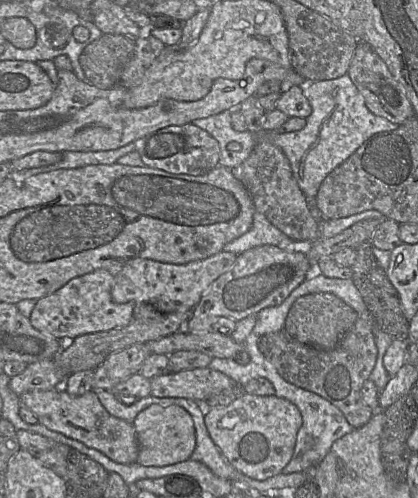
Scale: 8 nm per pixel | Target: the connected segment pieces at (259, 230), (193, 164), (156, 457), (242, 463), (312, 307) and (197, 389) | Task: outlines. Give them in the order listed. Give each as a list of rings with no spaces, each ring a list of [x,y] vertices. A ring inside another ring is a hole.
[[[255,211],[251,228],[227,243],[223,250],[238,255],[256,247],[273,245],[287,252],[301,252],[294,250],[295,242],[273,226],[263,214]]]
[[[192,122],[156,130],[134,142],[145,166],[173,174],[202,175],[219,165],[220,146],[208,132]]]
[[[151,404],[138,413],[133,422],[139,444],[137,462],[144,466],[167,466],[190,459],[196,446],[196,432],[191,414],[172,404]]]
[[[245,392],[229,405],[206,409],[205,425],[213,442],[236,470],[262,481],[280,474],[291,460],[302,416],[287,399]]]
[[[325,292],[311,293],[295,300],[289,309],[283,330],[303,344],[331,350],[355,324],[358,317],[358,313],[338,296]]]
[[[209,366],[168,372],[150,379],[151,395],[200,401],[235,384],[224,373]]]

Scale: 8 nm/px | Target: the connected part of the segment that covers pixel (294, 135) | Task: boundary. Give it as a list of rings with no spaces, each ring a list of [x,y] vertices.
[[[348,74],[317,82],[305,80],[299,86],[312,107],[306,126],[289,133],[269,132],[270,141],[286,155],[299,188],[310,202],[313,217],[323,222],[316,207],[316,195],[324,179],[372,136],[395,130],[399,125],[374,115]]]

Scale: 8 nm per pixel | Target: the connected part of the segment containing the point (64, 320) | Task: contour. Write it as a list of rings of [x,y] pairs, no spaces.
[[[106,269],[75,277],[52,294],[37,300],[29,321],[37,330],[48,333],[60,341],[73,340],[76,337],[107,331],[128,325],[133,320],[135,302],[116,303],[112,300],[111,290],[115,275]]]

